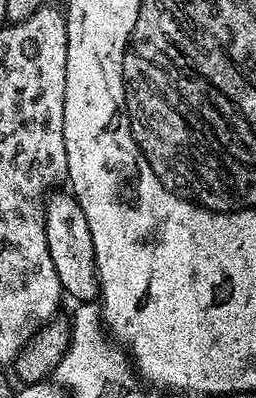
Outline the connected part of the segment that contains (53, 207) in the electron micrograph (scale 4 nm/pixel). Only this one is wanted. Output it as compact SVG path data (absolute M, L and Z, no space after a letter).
M53 190L44 201L44 225L46 226L46 246L50 246L50 259L54 262L54 270L58 270L58 282L65 293L73 296L76 302L92 302L97 299L96 263L94 262L94 246L90 238L90 222L86 222L86 214L82 214L82 206L68 190Z

